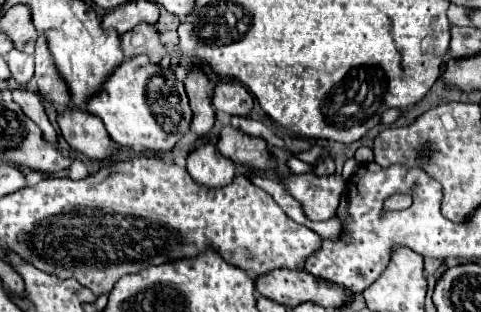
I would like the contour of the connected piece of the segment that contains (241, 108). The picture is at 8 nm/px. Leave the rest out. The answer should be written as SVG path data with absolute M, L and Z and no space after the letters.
M235 81L217 83L211 103L215 111L223 111L227 115L247 117L249 111L253 109L253 97L241 83L235 83Z

